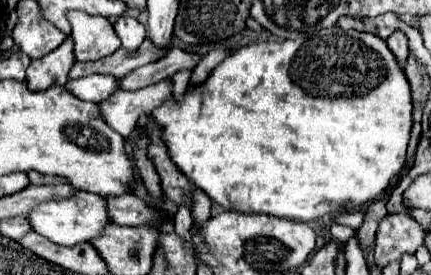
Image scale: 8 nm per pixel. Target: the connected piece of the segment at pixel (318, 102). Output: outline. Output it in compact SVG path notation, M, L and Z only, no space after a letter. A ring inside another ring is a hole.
M331 28L327 30L325 34L313 34L313 36L307 36L307 38L295 38L295 40L267 40L267 42L257 42L257 44L247 44L243 48L237 48L233 54L229 54L209 76L205 82L201 84L189 84L183 98L181 100L175 100L173 96L163 102L161 106L157 106L153 112L151 112L151 118L155 120L155 124L159 124L161 128L161 138L163 138L163 144L169 152L169 158L173 160L173 164L189 178L189 182L195 186L195 188L201 188L213 202L217 202L219 206L223 206L225 210L235 210L235 212L245 212L245 214L271 214L271 216L277 216L277 218L297 218L297 220L317 220L325 214L331 214L340 211L344 206L361 206L365 202L371 202L375 198L379 198L383 194L383 190L387 188L387 184L391 182L393 176L397 176L405 164L405 156L407 156L407 144L409 144L409 134L411 134L411 110L413 110L413 104L411 104L411 88L409 88L409 82L405 78L405 72L399 68L399 64L395 62L391 50L387 48L385 40L377 38L375 34L369 34L369 32L357 32L357 30L339 30L339 28Z

